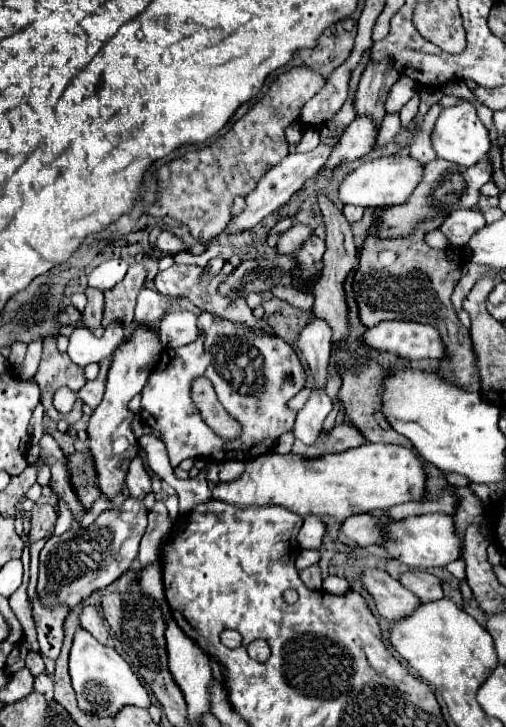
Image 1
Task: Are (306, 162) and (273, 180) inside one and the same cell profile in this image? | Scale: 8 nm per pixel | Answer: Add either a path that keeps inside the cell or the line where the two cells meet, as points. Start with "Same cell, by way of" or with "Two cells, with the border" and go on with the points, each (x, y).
Same cell, by way of (278, 173)

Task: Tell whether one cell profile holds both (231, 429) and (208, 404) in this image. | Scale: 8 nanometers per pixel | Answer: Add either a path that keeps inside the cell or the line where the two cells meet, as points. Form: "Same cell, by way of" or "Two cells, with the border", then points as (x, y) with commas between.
Same cell, by way of (214, 422)

